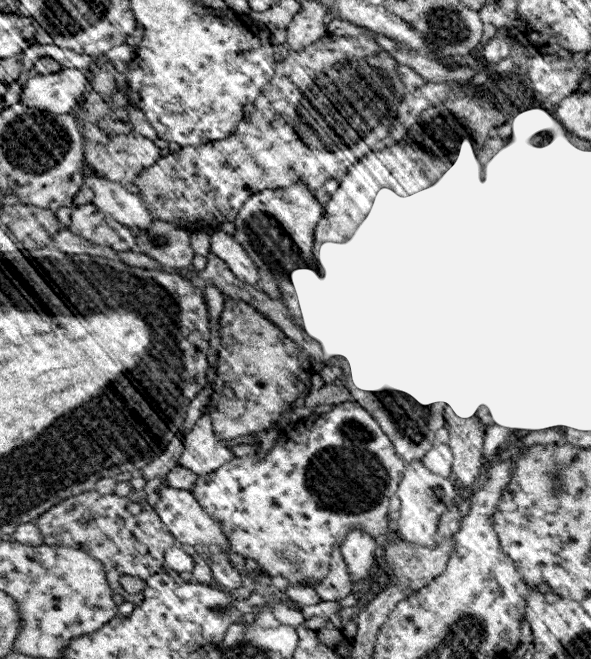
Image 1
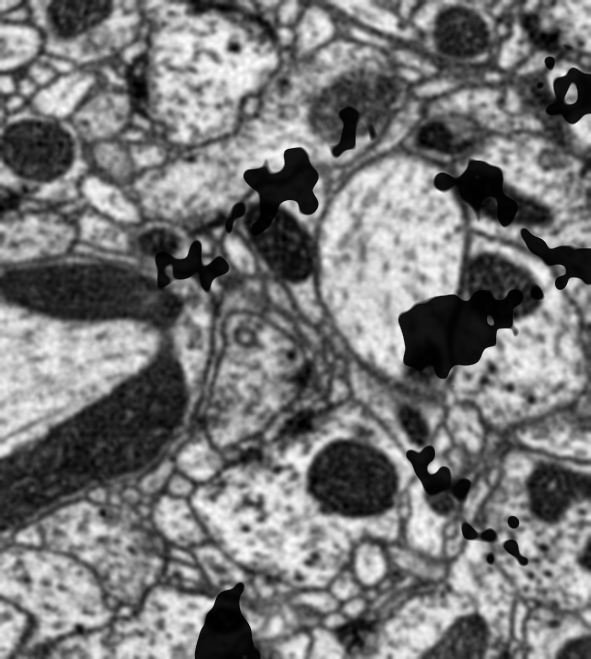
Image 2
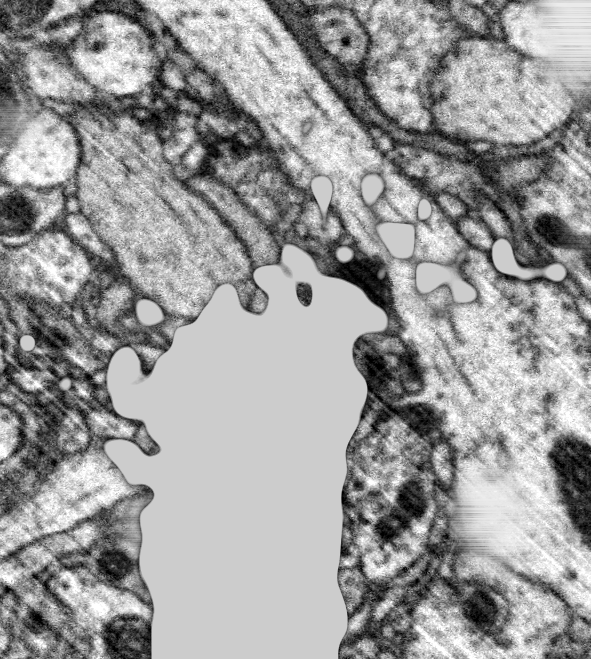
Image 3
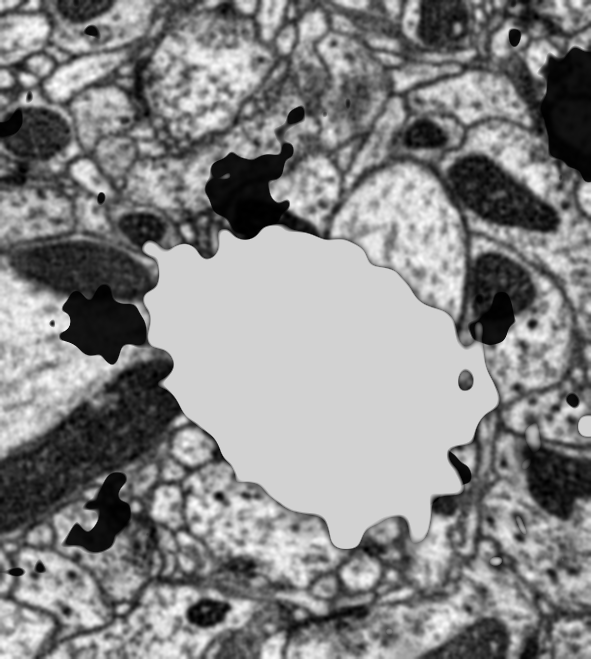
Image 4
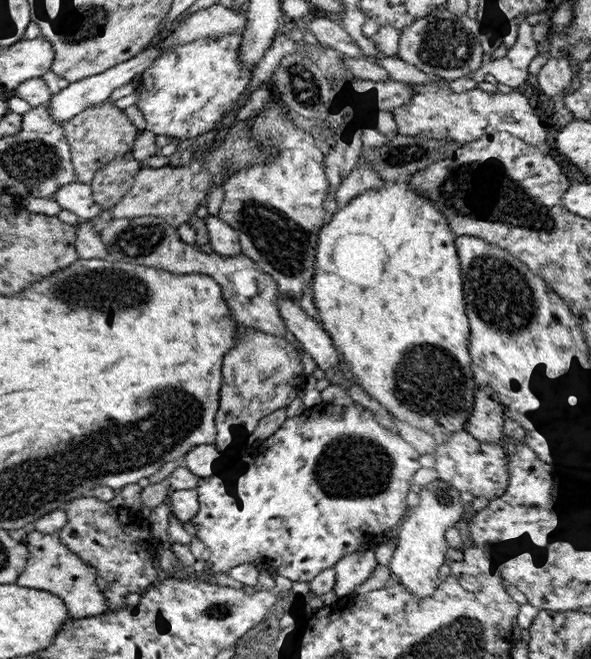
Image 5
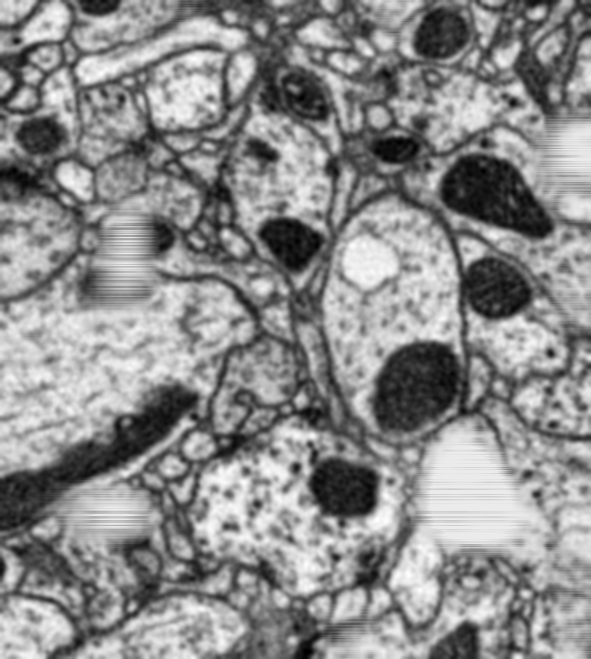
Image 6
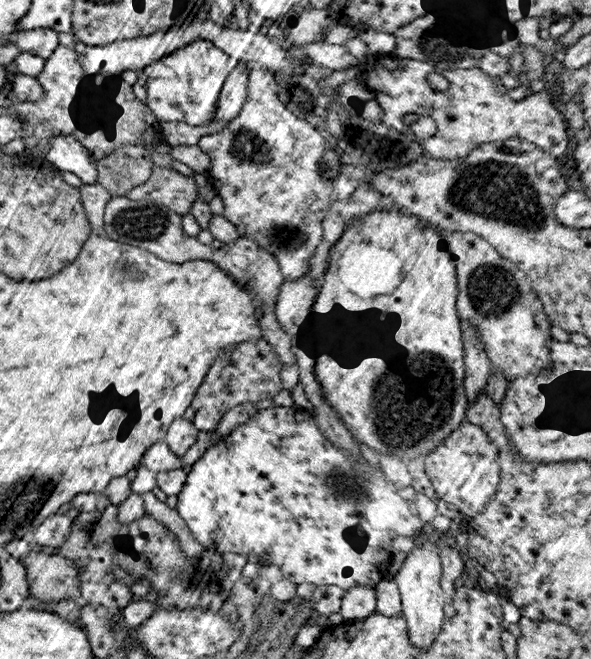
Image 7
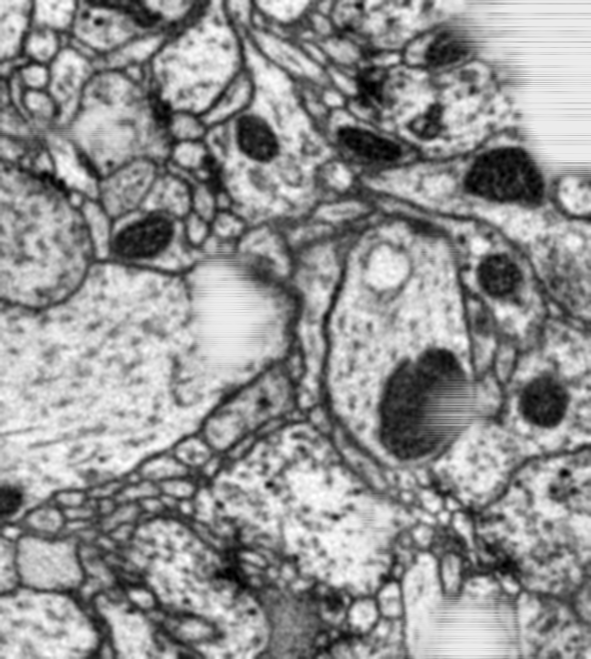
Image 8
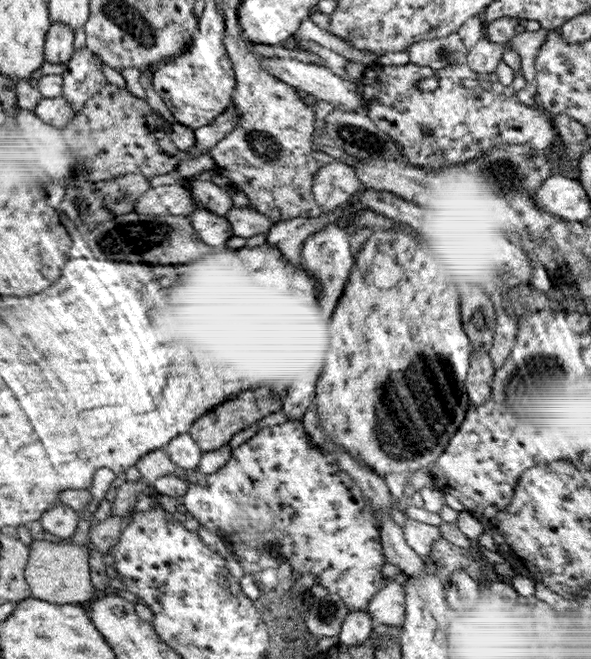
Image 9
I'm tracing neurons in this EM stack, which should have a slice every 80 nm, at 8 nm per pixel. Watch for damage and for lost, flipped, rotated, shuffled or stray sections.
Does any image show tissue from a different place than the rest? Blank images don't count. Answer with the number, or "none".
3

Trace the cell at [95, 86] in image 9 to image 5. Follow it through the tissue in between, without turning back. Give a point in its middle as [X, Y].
[34, 164]

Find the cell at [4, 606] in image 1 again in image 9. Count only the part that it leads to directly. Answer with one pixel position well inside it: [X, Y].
[41, 641]

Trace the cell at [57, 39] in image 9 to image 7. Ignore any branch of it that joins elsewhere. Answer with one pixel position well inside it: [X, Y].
[42, 42]

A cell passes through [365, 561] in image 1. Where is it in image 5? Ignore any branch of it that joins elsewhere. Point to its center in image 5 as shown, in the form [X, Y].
[352, 570]

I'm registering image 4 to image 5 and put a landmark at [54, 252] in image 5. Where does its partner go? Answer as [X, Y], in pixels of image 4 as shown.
[52, 223]

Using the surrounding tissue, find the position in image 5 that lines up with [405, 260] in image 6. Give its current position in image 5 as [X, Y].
[400, 260]

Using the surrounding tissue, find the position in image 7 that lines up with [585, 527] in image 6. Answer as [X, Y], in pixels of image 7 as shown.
[573, 552]

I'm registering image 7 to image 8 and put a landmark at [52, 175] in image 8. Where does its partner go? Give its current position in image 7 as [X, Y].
[44, 154]

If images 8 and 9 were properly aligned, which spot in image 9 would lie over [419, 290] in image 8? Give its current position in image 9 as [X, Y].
[417, 289]

